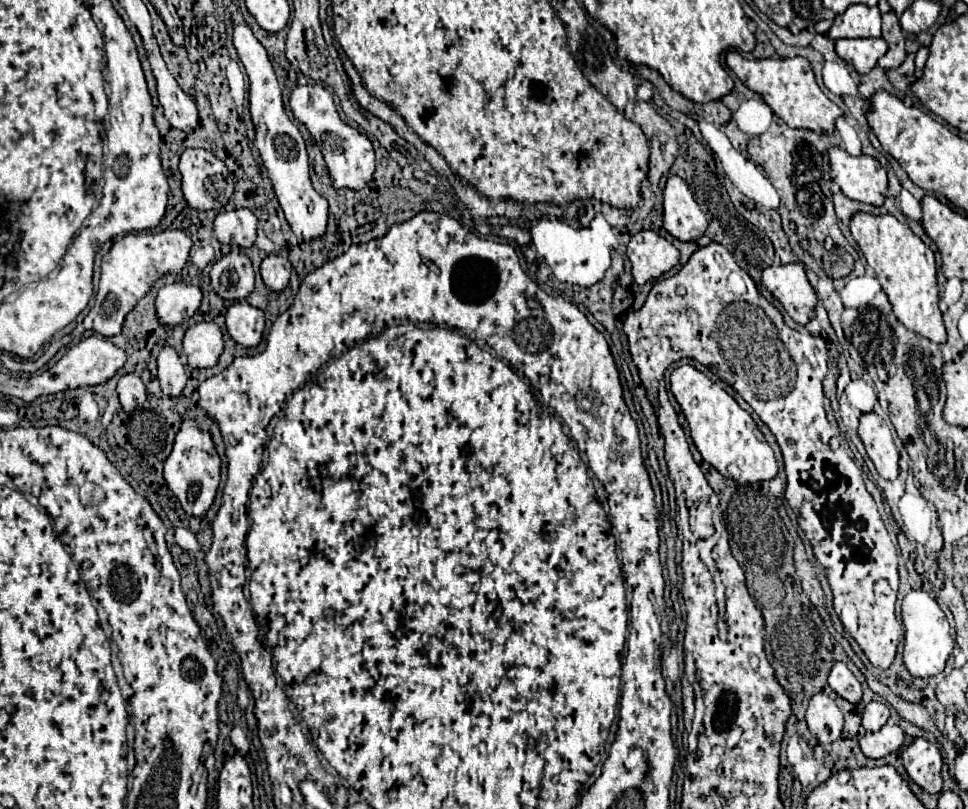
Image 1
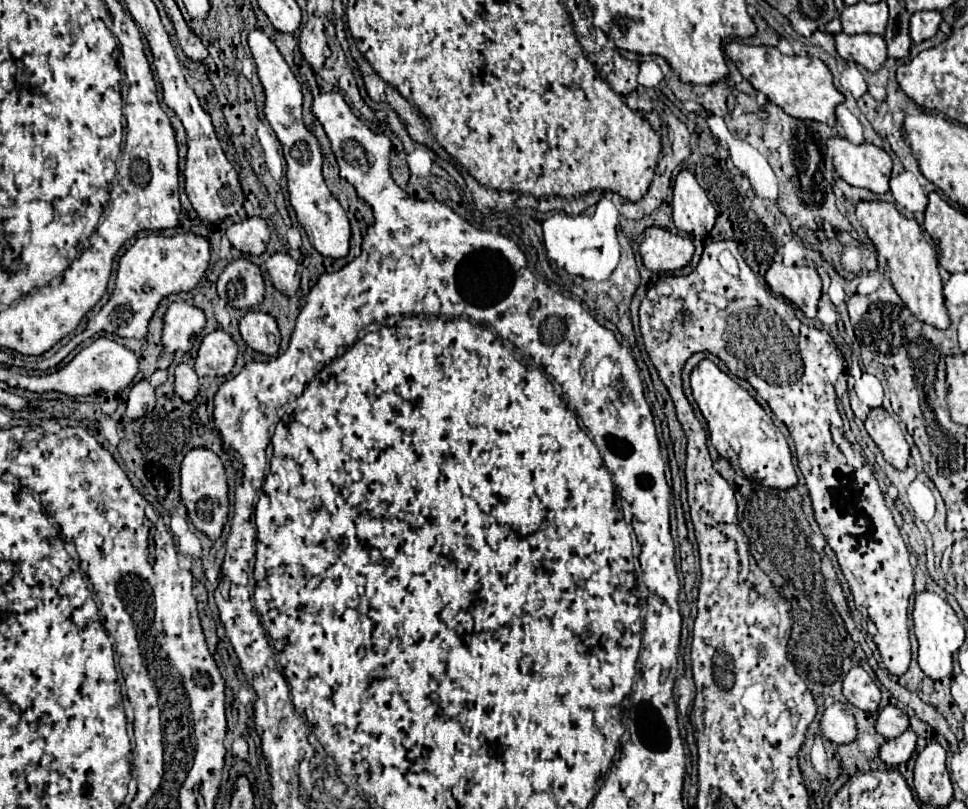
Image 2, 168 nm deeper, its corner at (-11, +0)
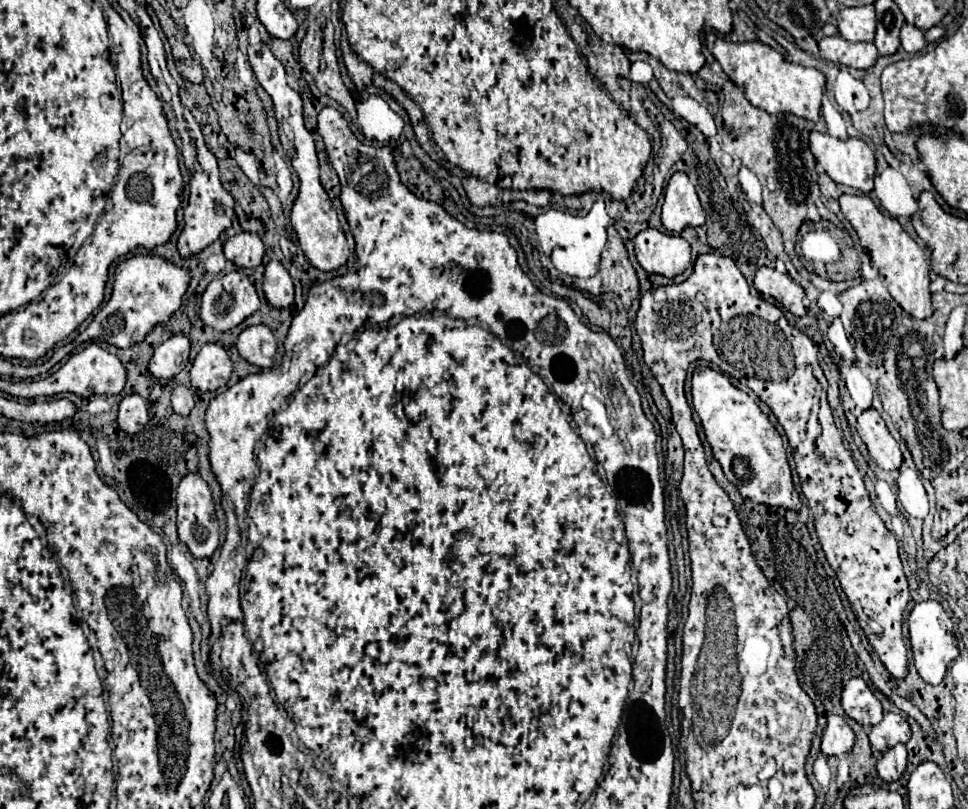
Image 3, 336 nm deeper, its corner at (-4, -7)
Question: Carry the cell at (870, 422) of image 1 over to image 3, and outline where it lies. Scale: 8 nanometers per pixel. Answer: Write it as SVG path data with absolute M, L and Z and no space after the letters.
M868 409L858 417L856 431L866 443L870 457L876 461L880 469L894 471L902 465L902 453L890 431L886 429L884 419L876 409Z

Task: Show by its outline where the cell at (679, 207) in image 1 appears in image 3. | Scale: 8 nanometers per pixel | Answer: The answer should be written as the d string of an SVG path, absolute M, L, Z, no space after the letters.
M674 173L668 181L662 205L662 225L670 233L704 225L704 209L686 173Z

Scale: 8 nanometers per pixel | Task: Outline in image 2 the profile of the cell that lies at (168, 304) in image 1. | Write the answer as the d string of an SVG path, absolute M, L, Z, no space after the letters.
M173 302L165 314L163 326L163 346L169 354L189 352L193 348L191 338L199 336L205 328L203 310L189 302Z

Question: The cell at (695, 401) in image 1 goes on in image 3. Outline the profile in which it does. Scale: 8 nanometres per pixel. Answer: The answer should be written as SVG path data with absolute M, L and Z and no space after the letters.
M710 367L696 369L692 375L692 405L724 475L744 497L770 507L800 509L800 497L792 485L782 437L748 393L736 389L726 375Z

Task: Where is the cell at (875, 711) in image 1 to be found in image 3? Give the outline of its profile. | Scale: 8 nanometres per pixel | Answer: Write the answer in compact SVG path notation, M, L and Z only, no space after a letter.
M884 713L884 719L870 729L868 737L870 737L872 749L884 753L896 743L906 743L910 739L910 725L898 713Z

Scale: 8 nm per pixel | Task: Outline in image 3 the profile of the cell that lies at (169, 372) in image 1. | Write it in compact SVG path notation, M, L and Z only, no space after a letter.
M176 385L172 391L172 409L178 415L188 415L194 407L194 393L186 385Z

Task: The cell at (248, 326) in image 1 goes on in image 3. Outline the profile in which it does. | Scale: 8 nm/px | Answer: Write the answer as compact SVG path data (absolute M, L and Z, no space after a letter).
M266 325L246 327L236 343L240 355L258 367L272 367L274 353L276 353L276 339Z

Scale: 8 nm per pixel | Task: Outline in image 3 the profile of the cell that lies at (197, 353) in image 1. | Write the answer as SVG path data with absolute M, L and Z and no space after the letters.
M206 343L196 355L190 369L190 383L194 389L218 391L226 387L232 373L232 361L228 351L220 343Z

